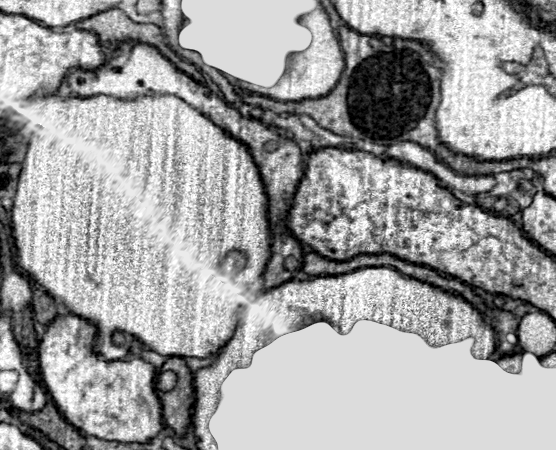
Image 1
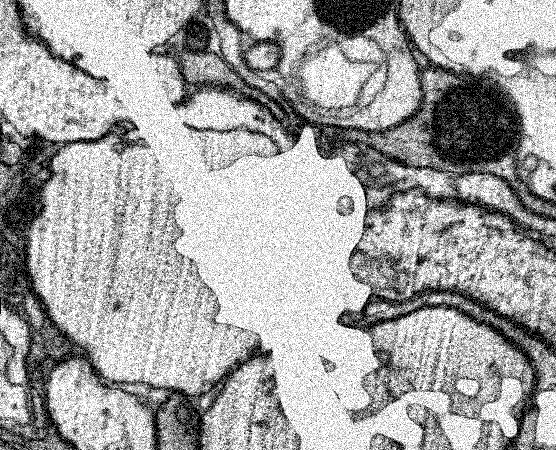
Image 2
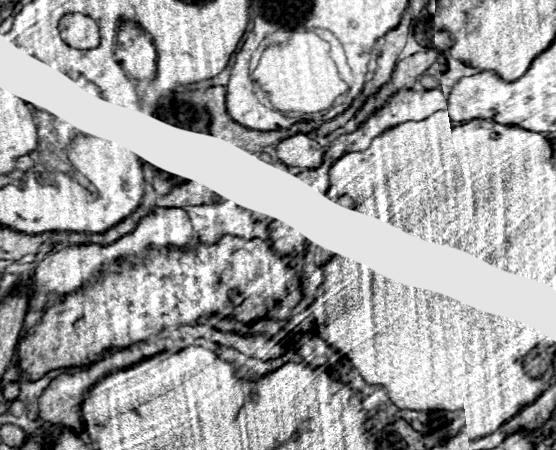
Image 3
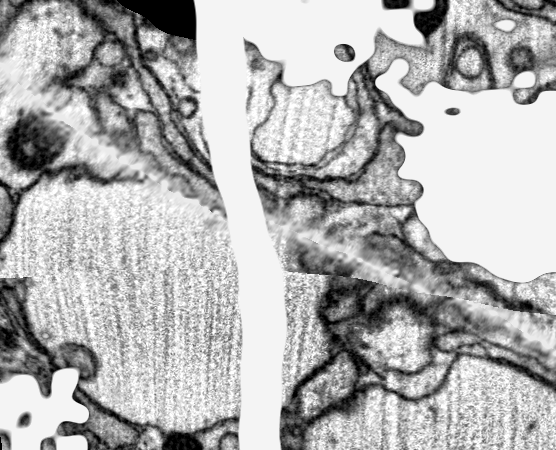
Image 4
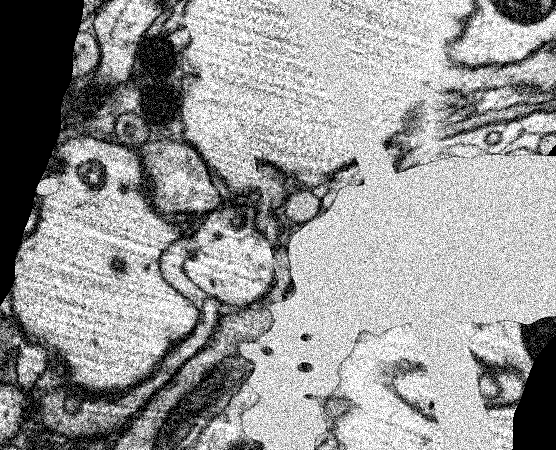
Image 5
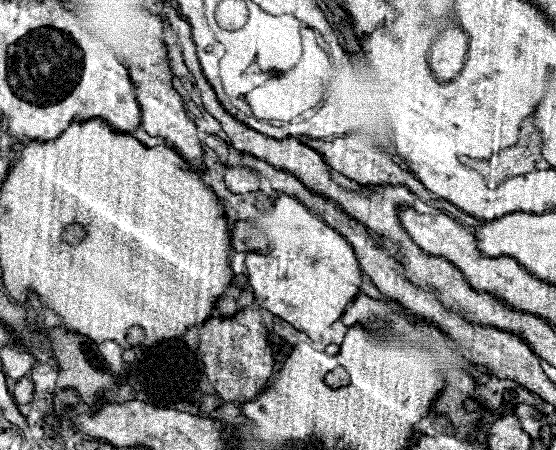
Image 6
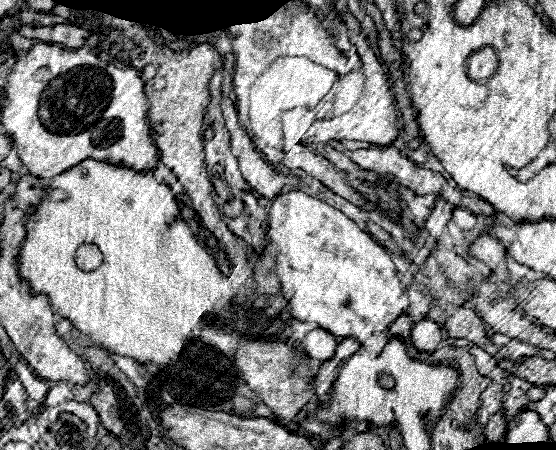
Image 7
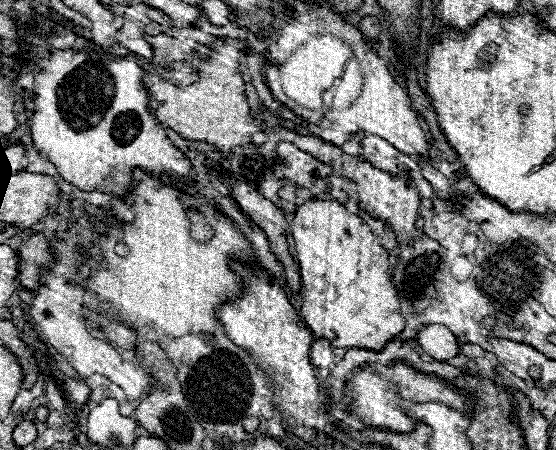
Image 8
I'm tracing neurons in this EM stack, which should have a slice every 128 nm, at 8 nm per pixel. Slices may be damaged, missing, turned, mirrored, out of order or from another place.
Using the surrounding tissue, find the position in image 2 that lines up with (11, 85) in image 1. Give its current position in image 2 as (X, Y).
(52, 129)

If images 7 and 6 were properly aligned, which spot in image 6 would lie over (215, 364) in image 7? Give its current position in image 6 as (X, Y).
(186, 357)

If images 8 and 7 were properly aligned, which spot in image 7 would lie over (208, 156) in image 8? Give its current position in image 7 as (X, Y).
(182, 170)

